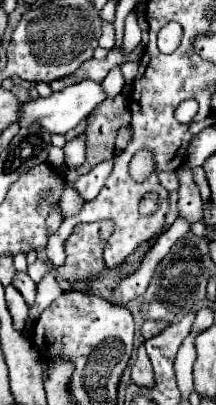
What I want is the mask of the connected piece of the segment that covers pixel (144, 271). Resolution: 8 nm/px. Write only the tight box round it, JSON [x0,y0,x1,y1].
[115,218,189,303]

